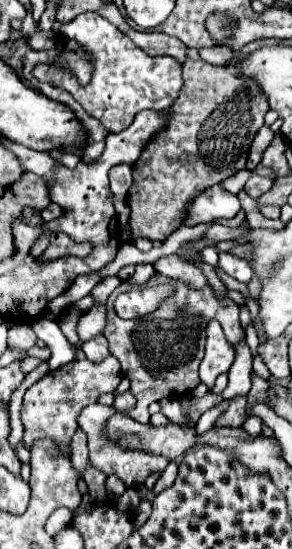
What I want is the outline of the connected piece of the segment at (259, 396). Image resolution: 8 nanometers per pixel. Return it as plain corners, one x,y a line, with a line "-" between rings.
255,371
251,373
251,383
253,383
253,387
251,387
251,391
249,391
249,399
247,399
247,407
249,405
253,405
253,403
257,403
257,401
261,401
261,403
267,403
267,389
269,389
269,385
267,385
267,381
265,379
261,379

